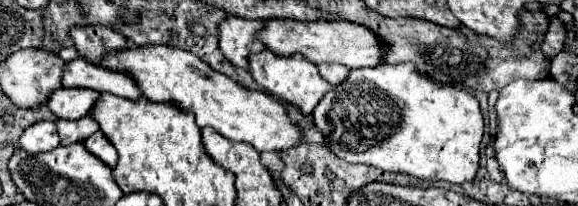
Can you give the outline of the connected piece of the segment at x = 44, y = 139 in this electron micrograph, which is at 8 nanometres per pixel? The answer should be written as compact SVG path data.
M42 120L38 124L32 124L26 128L26 132L20 136L20 148L32 154L44 152L44 150L54 150L60 146L56 124L52 120Z

